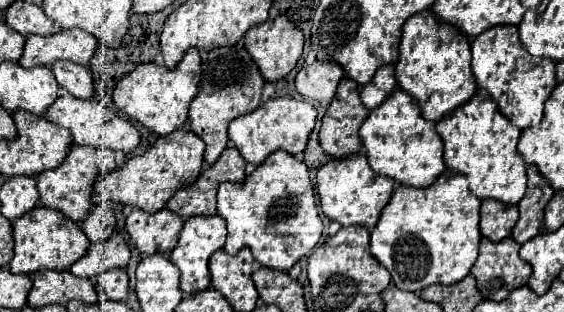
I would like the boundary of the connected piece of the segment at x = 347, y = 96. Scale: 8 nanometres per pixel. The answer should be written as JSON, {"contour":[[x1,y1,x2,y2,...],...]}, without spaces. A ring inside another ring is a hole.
{"contour":[[342,78,318,132,322,150,332,158,360,152,362,144,358,130,368,112,370,110,364,108,360,100,358,84,352,78]]}

